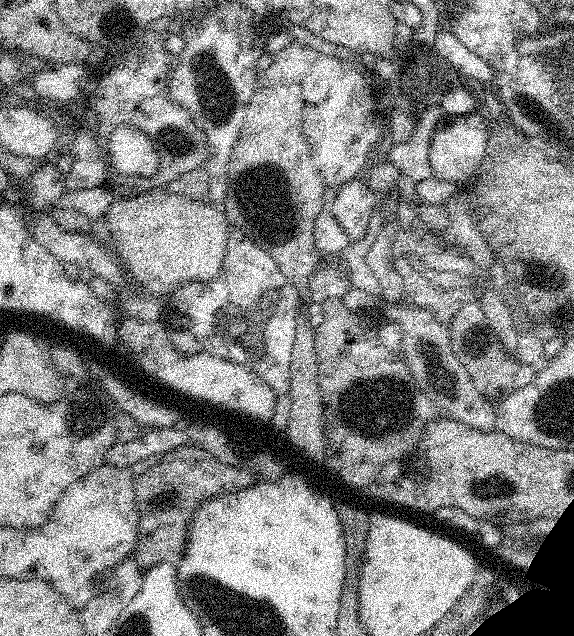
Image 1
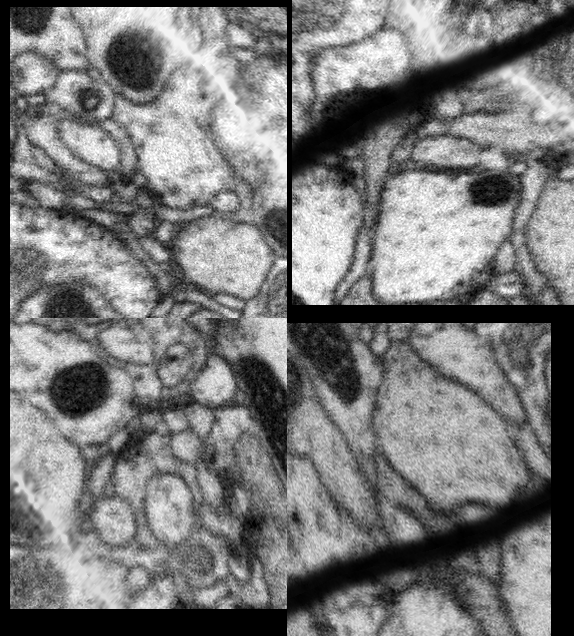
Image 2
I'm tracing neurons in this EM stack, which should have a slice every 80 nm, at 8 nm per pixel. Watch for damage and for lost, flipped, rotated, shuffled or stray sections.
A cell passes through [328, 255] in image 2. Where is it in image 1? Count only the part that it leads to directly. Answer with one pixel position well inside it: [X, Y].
[264, 573]

